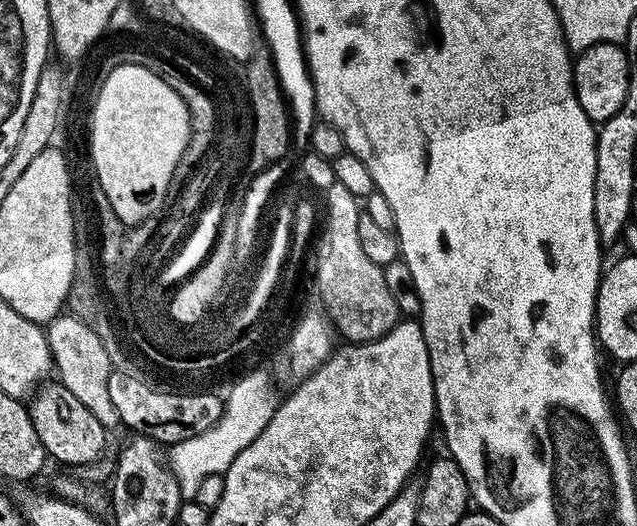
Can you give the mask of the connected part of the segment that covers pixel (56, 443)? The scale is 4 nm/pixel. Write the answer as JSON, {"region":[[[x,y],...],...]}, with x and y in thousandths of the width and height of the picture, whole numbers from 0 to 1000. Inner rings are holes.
{"region":[[[80,724],[71,740],[55,747],[46,776],[50,806],[57,806],[57,821],[63,827],[63,844],[69,844],[83,876],[86,871],[97,886],[141,886],[159,875],[166,856],[170,812],[157,806],[157,798],[151,798],[151,791],[144,791],[144,783],[138,783],[138,776],[132,776],[96,724]]]}

